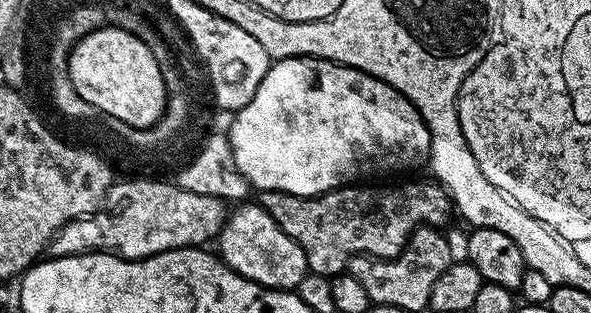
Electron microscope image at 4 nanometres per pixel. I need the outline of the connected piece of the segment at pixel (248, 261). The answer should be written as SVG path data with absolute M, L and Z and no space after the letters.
M257 203L245 205L238 207L243 207L243 209L238 209L235 213L233 210L227 216L226 225L216 238L216 249L220 254L221 260L225 261L229 269L235 269L248 280L267 285L270 289L297 290L300 279L304 279L304 275L308 271L306 260L304 259L304 251L300 251L300 247L295 241L288 239L288 235L284 235L284 231L280 231L276 219L272 219L272 215L268 215L268 211L264 211L261 205Z

